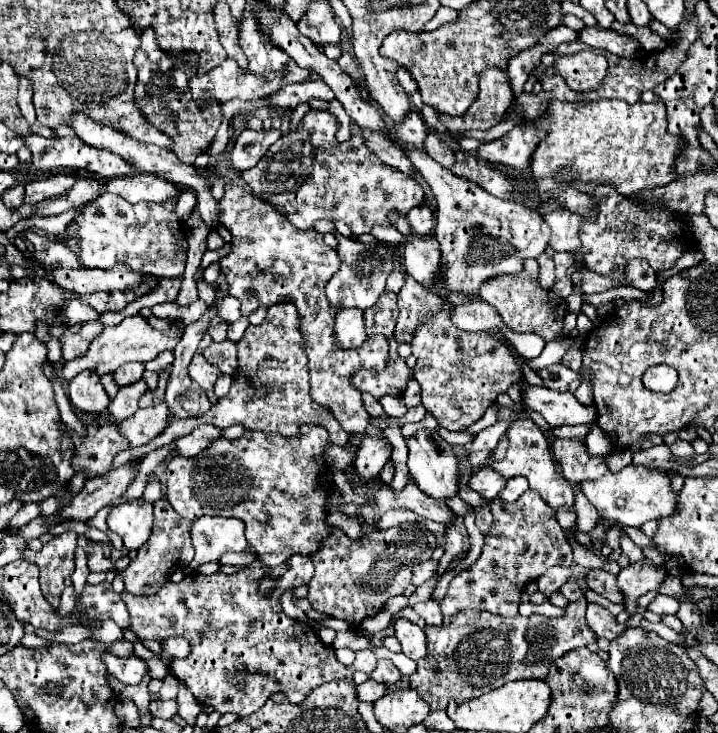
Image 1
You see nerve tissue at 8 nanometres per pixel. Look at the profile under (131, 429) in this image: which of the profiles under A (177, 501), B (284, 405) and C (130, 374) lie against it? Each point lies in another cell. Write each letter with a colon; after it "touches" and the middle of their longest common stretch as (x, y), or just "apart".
A: apart
B: touches (151, 439)
C: apart

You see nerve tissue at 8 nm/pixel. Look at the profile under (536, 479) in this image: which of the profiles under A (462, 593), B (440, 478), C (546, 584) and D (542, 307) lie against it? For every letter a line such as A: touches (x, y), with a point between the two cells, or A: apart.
A: touches (542, 498)
B: apart
C: apart
D: apart

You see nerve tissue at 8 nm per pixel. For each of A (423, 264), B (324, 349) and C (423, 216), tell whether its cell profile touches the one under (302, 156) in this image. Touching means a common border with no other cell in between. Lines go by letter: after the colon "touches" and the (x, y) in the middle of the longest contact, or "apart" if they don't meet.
A: touches (391, 212)
B: touches (272, 205)
C: touches (415, 206)

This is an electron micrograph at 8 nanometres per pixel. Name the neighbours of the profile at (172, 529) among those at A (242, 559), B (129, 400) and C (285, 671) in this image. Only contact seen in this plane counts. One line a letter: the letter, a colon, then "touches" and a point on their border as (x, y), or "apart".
A: apart
B: apart
C: touches (146, 594)

